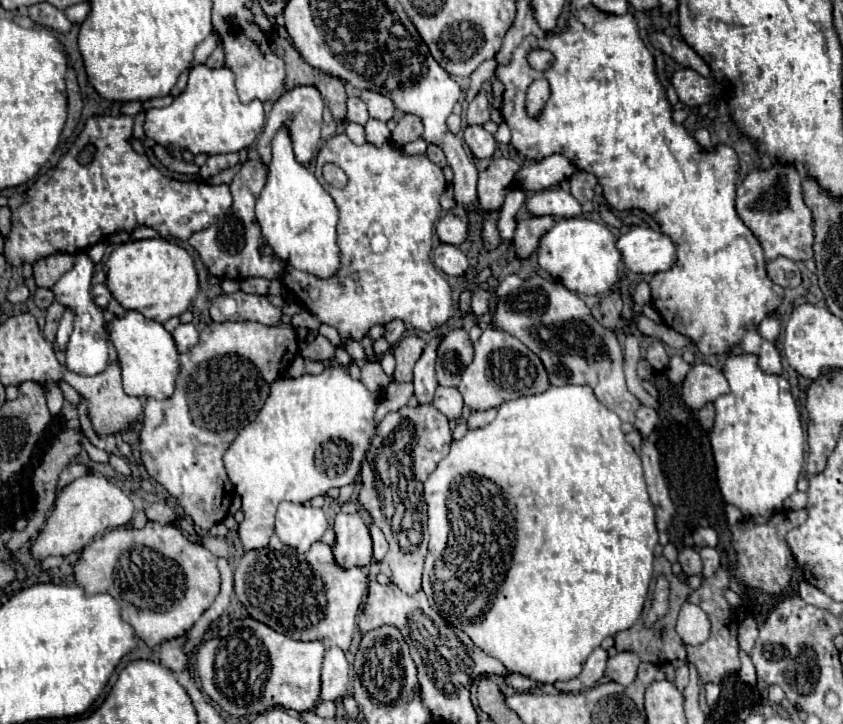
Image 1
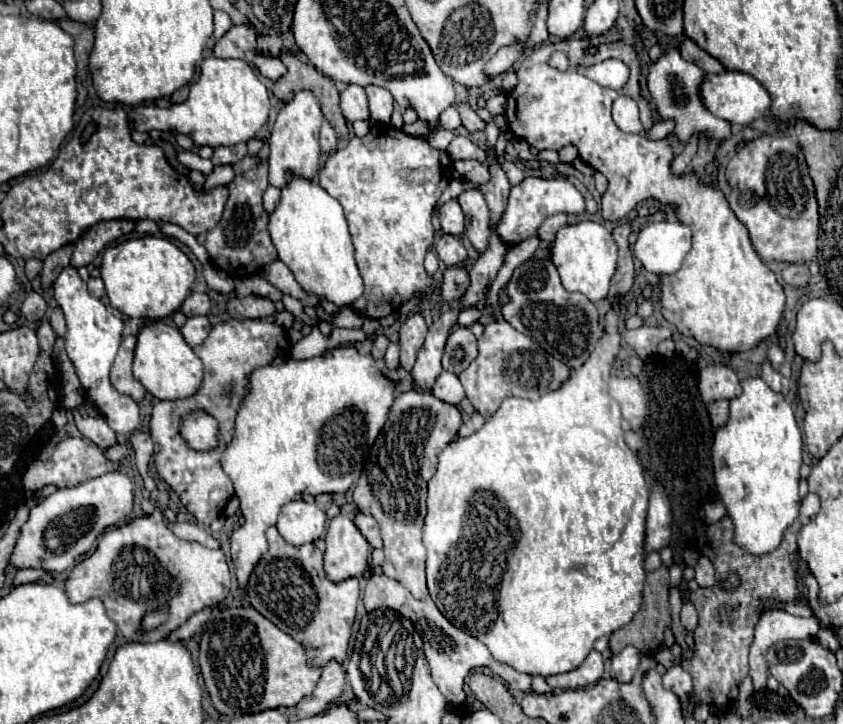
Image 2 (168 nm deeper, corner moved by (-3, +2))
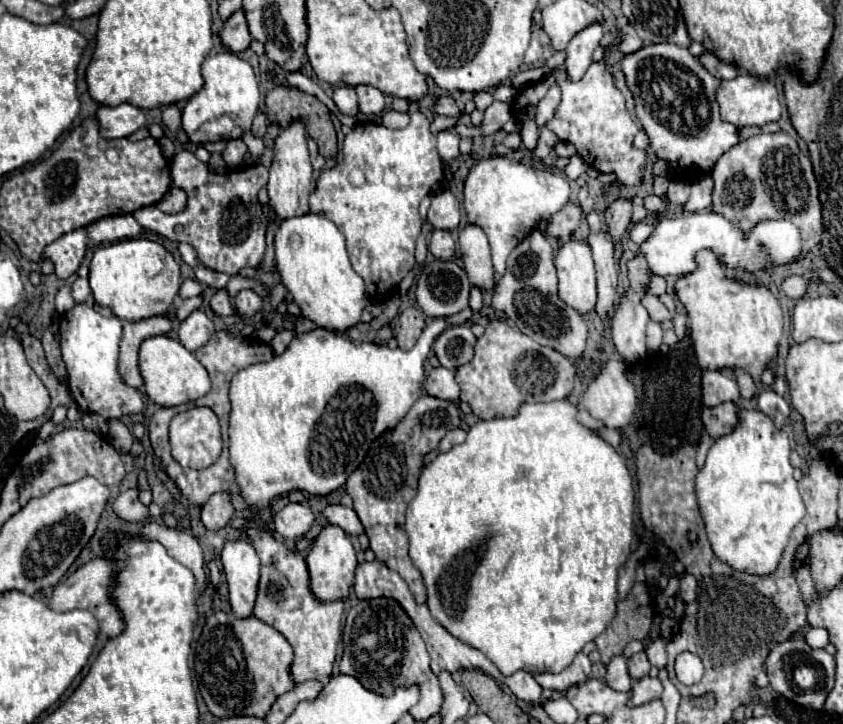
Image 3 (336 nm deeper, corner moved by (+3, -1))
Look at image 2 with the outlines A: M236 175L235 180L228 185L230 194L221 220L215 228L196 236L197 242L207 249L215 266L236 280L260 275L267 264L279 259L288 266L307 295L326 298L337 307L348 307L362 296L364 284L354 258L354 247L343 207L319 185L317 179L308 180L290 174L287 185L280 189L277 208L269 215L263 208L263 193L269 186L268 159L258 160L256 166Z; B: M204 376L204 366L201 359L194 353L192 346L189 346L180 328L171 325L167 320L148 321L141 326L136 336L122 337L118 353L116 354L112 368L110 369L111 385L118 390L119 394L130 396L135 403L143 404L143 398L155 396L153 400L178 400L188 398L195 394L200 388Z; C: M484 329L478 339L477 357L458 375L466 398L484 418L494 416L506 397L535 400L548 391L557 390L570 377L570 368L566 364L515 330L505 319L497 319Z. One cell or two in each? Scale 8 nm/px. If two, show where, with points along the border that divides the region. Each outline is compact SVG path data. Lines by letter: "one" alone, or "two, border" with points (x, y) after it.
A: two, border (269, 215), (267, 231), (278, 258)
B: two, border (136, 336), (131, 361), (131, 374), (144, 389), (147, 396)
C: one

